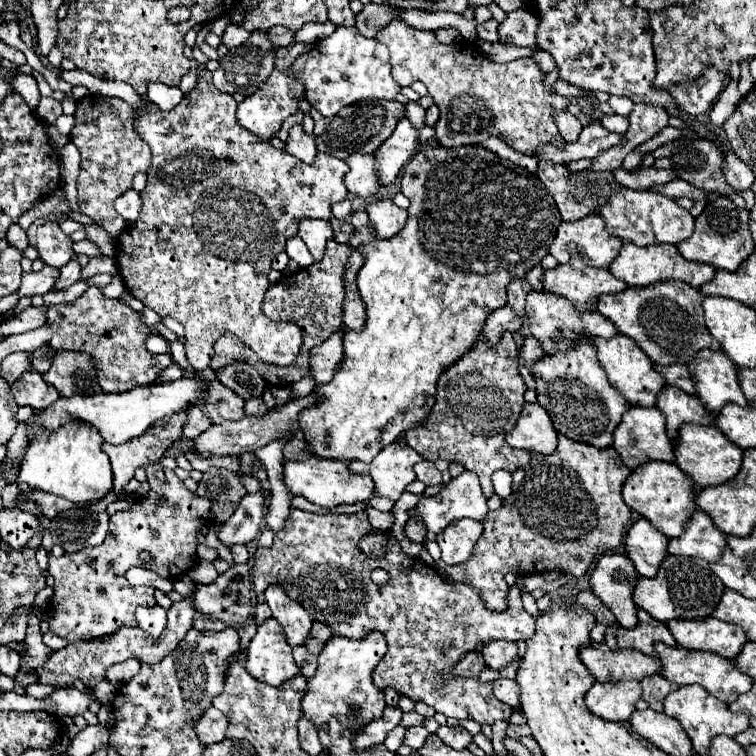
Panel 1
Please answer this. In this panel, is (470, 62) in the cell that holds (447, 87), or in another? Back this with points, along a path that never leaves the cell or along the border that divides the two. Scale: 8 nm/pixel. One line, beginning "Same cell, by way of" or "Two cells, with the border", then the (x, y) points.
Same cell, by way of (456, 74)

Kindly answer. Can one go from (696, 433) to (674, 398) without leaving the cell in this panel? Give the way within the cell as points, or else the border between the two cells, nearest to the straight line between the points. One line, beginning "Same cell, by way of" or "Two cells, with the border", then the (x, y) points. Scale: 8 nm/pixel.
Two cells, with the border (674, 445), (680, 436), (680, 429), (683, 424), (691, 422), (692, 424), (709, 426), (709, 424), (716, 423)

